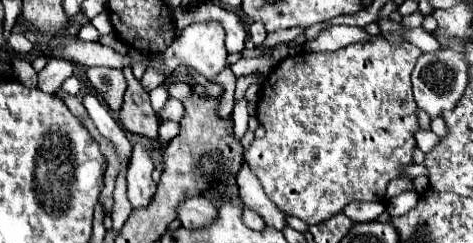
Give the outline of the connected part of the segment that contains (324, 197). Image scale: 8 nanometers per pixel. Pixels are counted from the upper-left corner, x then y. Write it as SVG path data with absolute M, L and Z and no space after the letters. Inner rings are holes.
M375 35L365 43L351 43L331 53L297 53L293 57L283 59L279 65L275 65L275 69L267 75L263 83L263 95L261 95L261 101L257 103L257 119L265 127L267 133L263 139L253 139L251 147L245 151L245 161L249 169L257 175L257 179L261 181L269 199L273 199L273 203L281 207L281 211L285 211L287 215L299 217L309 225L315 225L333 217L335 213L339 213L345 205L353 201L377 201L377 203L385 201L389 181L395 177L401 177L401 169L413 163L415 133L419 131L419 123L417 123L417 105L411 95L411 71L421 53L423 51L411 45L409 41L387 41L385 37Z

